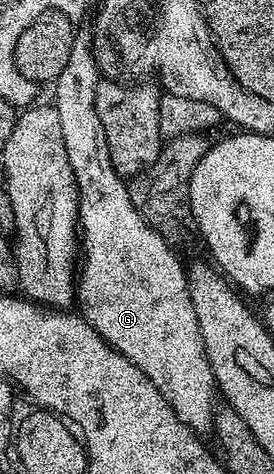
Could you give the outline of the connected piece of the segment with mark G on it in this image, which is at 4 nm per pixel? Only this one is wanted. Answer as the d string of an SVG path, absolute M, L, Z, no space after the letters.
M79 30L74 37L74 44L72 45L72 53L68 53L68 65L64 65L64 70L61 71L60 77L55 79L52 84L52 90L54 90L54 99L52 99L52 106L56 109L56 117L60 117L60 129L64 133L64 149L68 149L68 165L72 169L72 177L74 178L74 185L78 190L78 230L80 232L80 266L77 268L76 271L76 307L77 310L80 312L83 319L85 319L86 323L92 327L100 335L105 343L108 346L114 348L114 350L119 351L121 355L124 356L128 361L132 361L132 365L136 365L136 369L140 369L140 373L144 373L144 377L148 377L148 381L152 381L152 385L156 385L156 389L160 391L162 396L164 397L164 401L168 403L170 408L176 413L176 417L178 420L181 421L185 427L190 428L191 431L194 432L195 435L202 437L205 436L205 431L208 432L213 428L214 425L214 412L216 410L216 402L214 403L214 395L216 399L216 384L214 381L214 374L212 373L212 369L210 368L210 362L208 361L208 357L206 356L206 350L204 349L204 345L202 344L202 338L200 337L200 327L198 322L196 321L196 311L192 309L192 303L190 301L190 291L186 288L186 274L184 272L184 265L182 267L181 263L174 257L173 253L170 251L172 250L171 244L167 243L165 239L162 238L161 235L158 234L157 231L151 229L146 223L146 220L143 219L142 213L139 207L139 204L136 202L135 196L134 199L130 196L130 191L126 188L127 180L116 173L116 169L112 165L112 157L108 153L108 141L104 141L104 127L100 125L100 115L96 113L96 89L98 88L98 84L100 82L100 72L98 69L98 62L94 60L94 49L92 46L92 35L89 30L82 31Z

